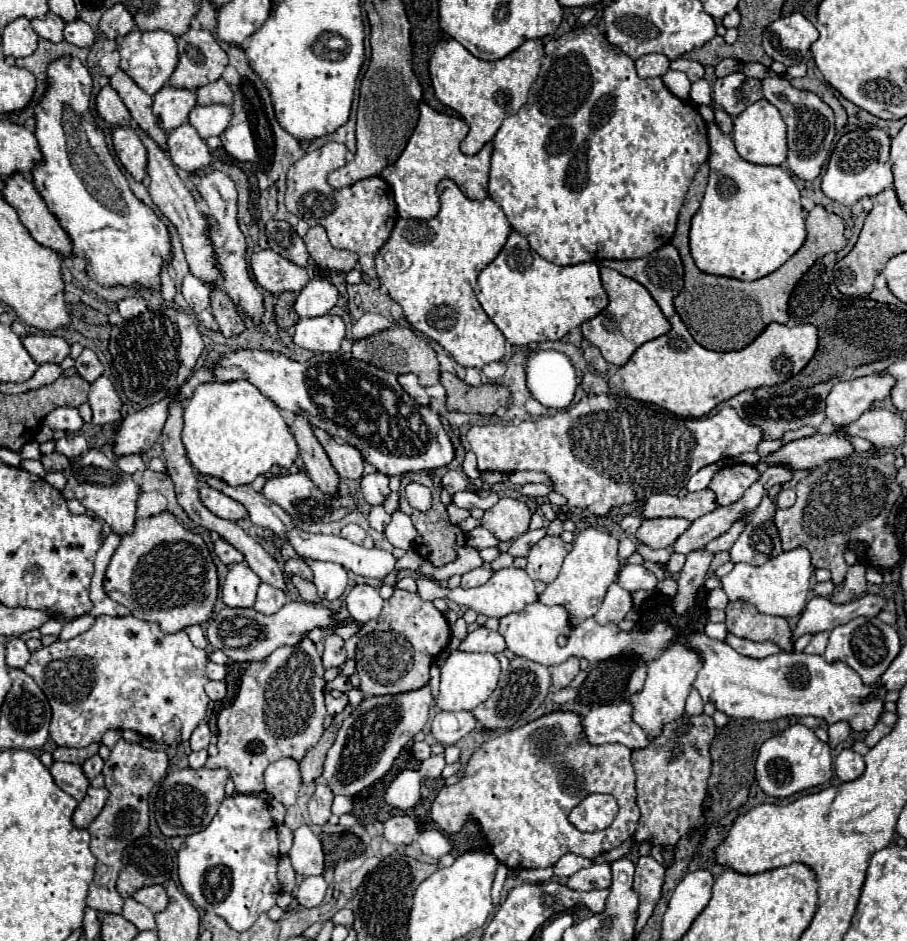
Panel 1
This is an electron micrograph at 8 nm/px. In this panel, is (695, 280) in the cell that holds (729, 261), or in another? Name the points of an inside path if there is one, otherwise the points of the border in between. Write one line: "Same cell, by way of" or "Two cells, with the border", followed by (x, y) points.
Two cells, with the border (689, 239), (690, 252), (692, 258), (694, 259), (696, 266), (706, 274), (725, 276), (726, 278), (735, 278), (743, 281), (756, 281), (766, 276)

